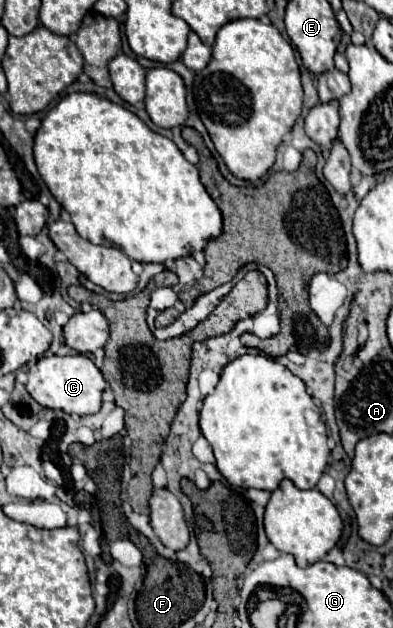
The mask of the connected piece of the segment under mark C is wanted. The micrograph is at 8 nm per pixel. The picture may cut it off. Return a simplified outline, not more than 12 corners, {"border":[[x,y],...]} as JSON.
{"border":[[46,355],[28,393],[48,409],[98,413],[106,381],[86,355]]}

